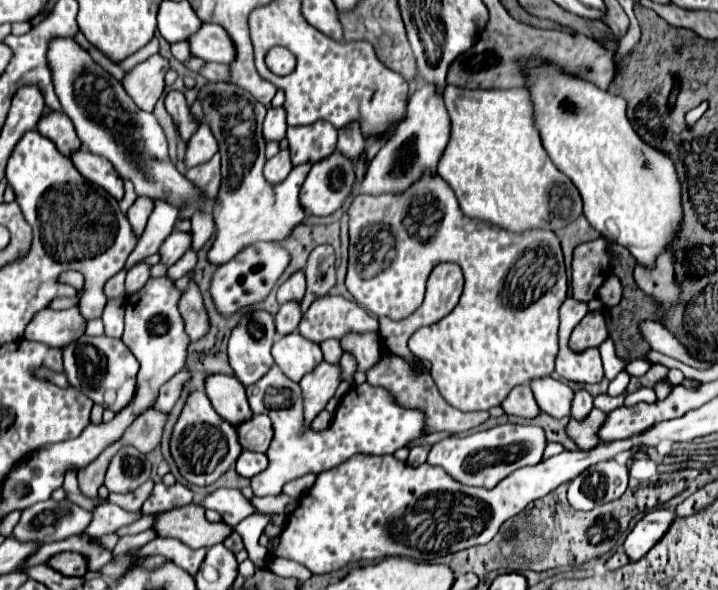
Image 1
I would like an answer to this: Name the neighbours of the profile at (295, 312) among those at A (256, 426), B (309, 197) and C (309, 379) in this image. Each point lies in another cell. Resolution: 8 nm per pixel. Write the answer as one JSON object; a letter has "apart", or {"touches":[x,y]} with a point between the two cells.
{"A":"apart","B":"apart","C":"apart"}

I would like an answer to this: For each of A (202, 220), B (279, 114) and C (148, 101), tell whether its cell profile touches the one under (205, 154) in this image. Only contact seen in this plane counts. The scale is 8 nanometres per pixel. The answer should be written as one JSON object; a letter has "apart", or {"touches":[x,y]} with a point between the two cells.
{"A":"apart","B":"apart","C":"apart"}

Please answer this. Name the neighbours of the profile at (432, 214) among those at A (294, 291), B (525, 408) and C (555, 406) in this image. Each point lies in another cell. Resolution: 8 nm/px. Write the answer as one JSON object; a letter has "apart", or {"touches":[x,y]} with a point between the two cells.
{"A":"apart","B":{"touches":[511,389]},"C":{"touches":[539,377]}}

